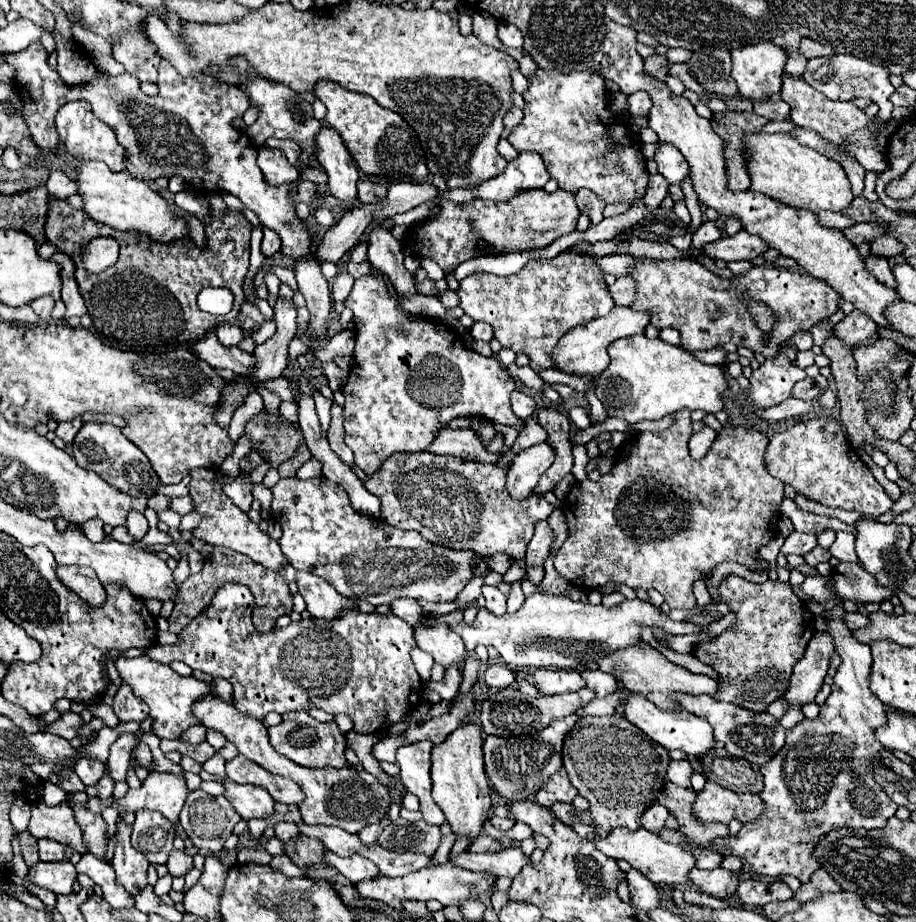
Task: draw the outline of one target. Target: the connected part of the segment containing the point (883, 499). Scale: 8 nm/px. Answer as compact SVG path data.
M833 416L797 422L785 432L775 434L769 442L767 466L775 478L791 484L799 494L825 506L857 510L871 518L885 514L893 506L893 500L875 480L871 470L853 452L841 424L833 420Z

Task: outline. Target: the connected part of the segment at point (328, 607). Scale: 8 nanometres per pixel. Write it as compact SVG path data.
M297 572L297 588L313 618L337 620L343 610L357 610L351 598L341 596L331 584L311 572Z

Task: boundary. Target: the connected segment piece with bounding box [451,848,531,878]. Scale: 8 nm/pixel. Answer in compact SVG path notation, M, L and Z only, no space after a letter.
M509 848L503 852L495 852L495 854L461 852L457 858L451 860L451 864L459 864L467 870L477 870L477 872L487 870L487 872L495 872L497 876L515 878L523 866L531 864L531 860L523 856L521 848Z

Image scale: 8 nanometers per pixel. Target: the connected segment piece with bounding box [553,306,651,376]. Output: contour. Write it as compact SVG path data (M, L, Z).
M615 306L607 316L603 318L595 318L583 326L577 326L577 328L571 328L561 340L559 344L555 346L553 350L553 360L557 364L559 370L567 372L567 374L577 374L577 376L583 376L583 374L601 374L607 364L609 364L609 354L607 354L607 346L613 342L613 340L619 340L619 338L629 338L629 336L635 336L635 334L643 334L647 324L651 320L651 312L647 310L635 310L633 306Z

